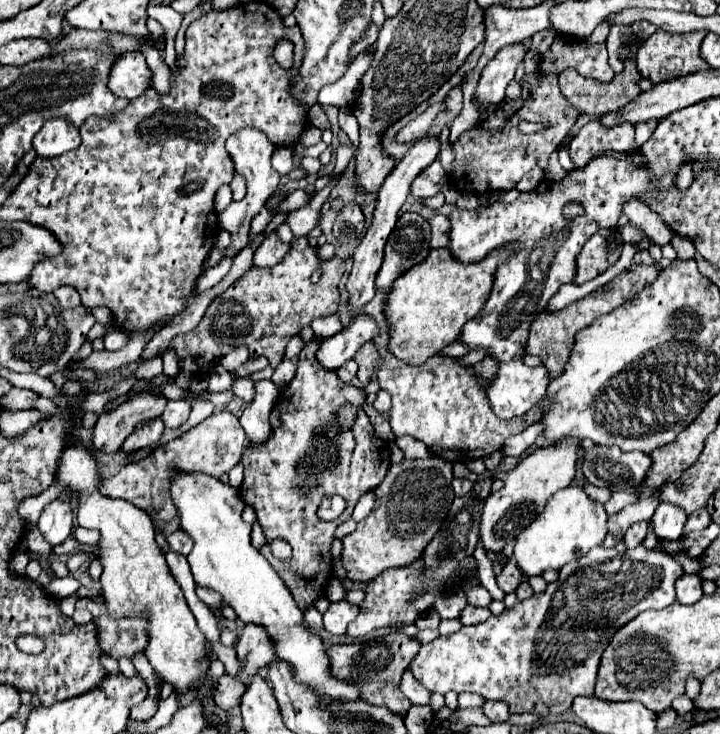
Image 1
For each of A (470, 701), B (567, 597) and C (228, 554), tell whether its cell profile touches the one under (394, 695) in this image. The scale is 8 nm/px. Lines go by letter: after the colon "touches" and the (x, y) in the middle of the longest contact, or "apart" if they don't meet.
A: apart
B: touches (414, 656)
C: touches (339, 679)

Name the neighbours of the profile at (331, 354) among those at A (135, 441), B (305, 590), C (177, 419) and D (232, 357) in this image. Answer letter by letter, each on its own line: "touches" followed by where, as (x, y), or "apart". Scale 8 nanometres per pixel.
A: apart
B: touches (319, 360)
C: apart
D: apart

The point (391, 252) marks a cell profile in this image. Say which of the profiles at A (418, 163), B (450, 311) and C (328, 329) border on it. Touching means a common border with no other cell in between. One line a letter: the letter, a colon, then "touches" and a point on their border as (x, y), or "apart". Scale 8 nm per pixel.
A: touches (383, 253)
B: touches (406, 272)
C: apart

